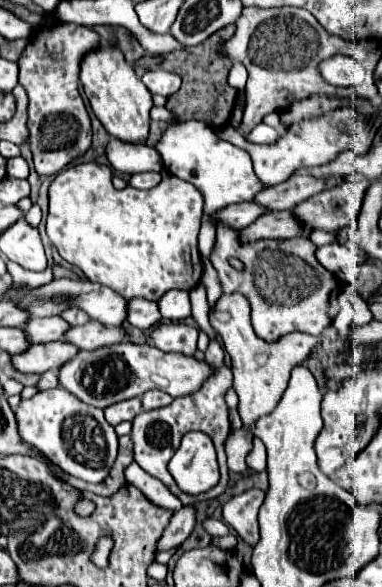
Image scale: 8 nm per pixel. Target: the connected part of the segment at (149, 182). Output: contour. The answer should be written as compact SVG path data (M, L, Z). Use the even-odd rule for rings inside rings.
M150 172L150 174L134 174L130 178L130 186L138 188L138 190L152 190L154 186L160 184L160 174L158 172Z

